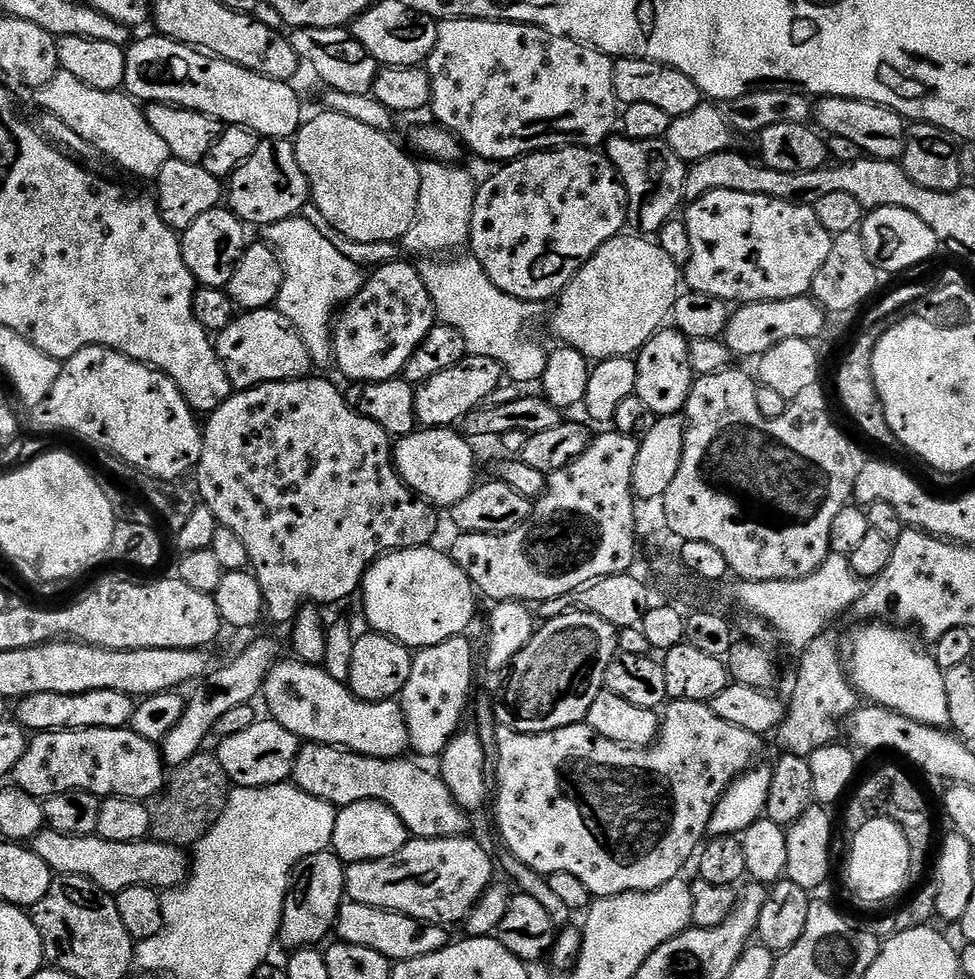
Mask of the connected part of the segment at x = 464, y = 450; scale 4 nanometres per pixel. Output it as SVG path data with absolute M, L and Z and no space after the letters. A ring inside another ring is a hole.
M421 427L409 436L401 436L394 444L396 472L404 479L404 485L415 492L421 500L440 510L451 510L478 483L476 456L469 441L455 427Z

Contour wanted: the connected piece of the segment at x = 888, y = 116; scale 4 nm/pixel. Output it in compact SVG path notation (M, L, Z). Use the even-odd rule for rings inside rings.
M822 96L815 101L814 124L828 136L850 138L850 142L854 142L854 146L858 146L865 157L874 160L899 161L904 154L909 130L904 117L886 106L837 96Z

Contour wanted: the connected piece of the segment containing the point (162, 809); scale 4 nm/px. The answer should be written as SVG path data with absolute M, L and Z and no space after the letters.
M208 750L194 754L194 758L171 773L162 795L151 805L151 839L185 850L191 849L210 831L214 822L218 822L228 801L229 791L230 781L226 770L222 770L220 759Z

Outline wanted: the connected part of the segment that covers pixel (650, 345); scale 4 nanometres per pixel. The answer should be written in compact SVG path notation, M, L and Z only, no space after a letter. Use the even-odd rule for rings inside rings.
M668 326L652 336L635 357L636 391L634 393L657 417L675 416L683 413L684 405L692 389L694 373L690 366L689 339Z

